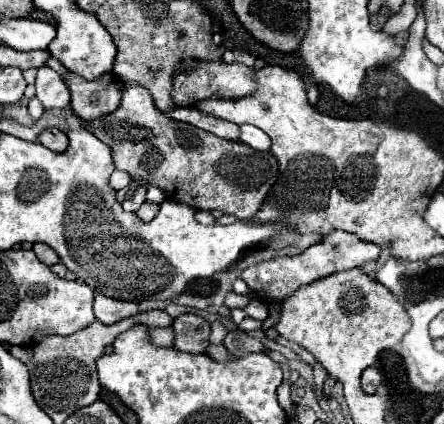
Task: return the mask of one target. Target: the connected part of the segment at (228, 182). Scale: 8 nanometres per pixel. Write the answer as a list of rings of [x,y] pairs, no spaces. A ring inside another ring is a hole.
[[[124,83],[122,103],[114,113],[100,117],[98,121],[86,123],[86,127],[94,135],[98,135],[100,141],[112,147],[116,169],[126,171],[132,177],[146,181],[148,185],[160,187],[168,199],[178,197],[176,203],[186,203],[192,209],[202,209],[202,211],[218,209],[238,219],[250,219],[260,211],[266,195],[270,193],[270,189],[278,179],[278,161],[270,151],[254,151],[244,143],[216,137],[214,133],[198,129],[190,123],[170,121],[166,115],[162,115],[162,111],[156,109],[150,91],[136,83]]]

